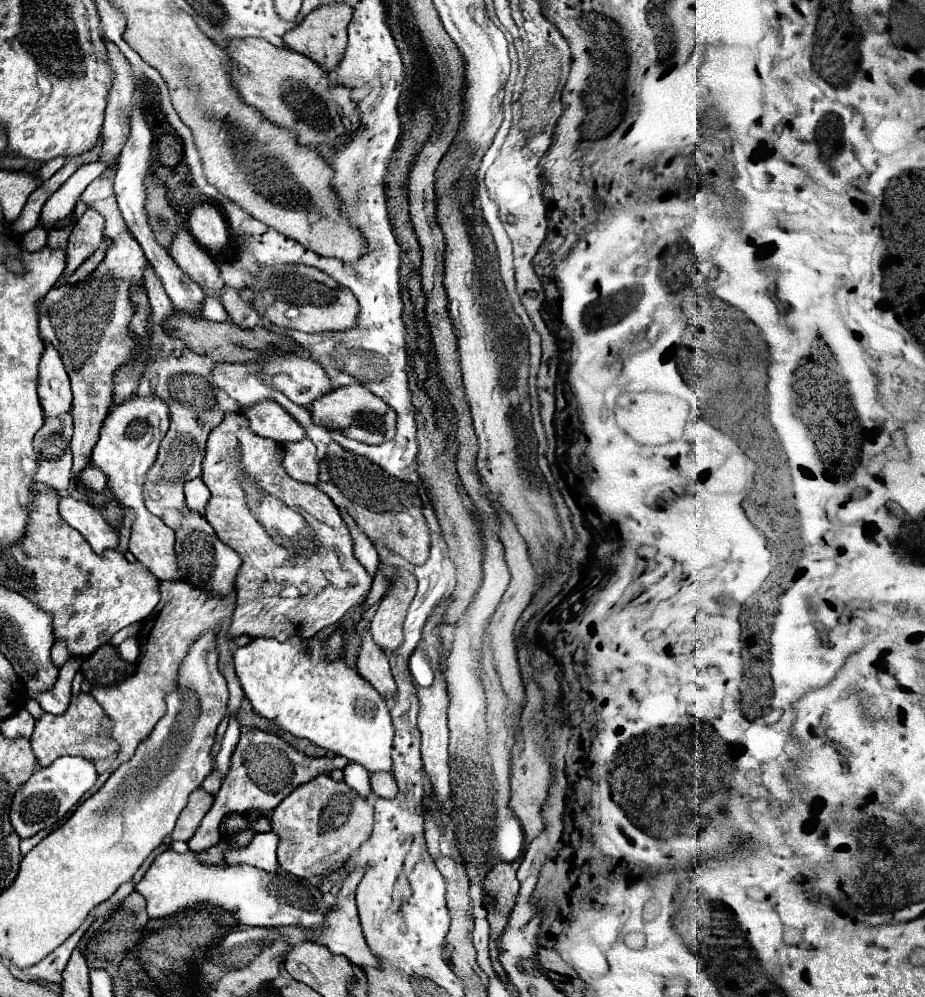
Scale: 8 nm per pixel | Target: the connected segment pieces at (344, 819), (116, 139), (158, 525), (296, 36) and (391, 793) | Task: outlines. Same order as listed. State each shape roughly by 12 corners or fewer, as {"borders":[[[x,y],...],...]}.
{"borders":[[[327,773],[271,813],[281,869],[311,879],[373,829],[373,803]],[[105,39],[115,77],[107,95],[101,159],[117,157],[127,141],[133,69]],[[135,513],[128,550],[157,577],[177,581],[175,531]],[[321,5],[285,45],[331,71],[345,55],[353,7]],[[371,773],[373,793],[393,799],[399,791],[391,773]]]}

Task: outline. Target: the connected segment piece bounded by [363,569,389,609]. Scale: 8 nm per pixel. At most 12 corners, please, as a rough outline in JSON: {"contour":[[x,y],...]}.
{"contour":[[381,569],[373,577],[373,585],[363,609],[377,603],[387,591],[387,579]]}

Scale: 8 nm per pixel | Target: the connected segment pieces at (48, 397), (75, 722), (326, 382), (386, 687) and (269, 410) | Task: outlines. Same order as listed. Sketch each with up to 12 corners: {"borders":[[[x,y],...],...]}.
{"borders":[[[45,343],[39,399],[47,417],[71,413],[71,385],[55,347]],[[89,693],[45,713],[31,745],[41,767],[61,755],[97,761],[119,751]],[[301,355],[267,357],[269,385],[305,407],[333,391],[325,369]],[[365,633],[357,671],[383,697],[395,695],[387,655]],[[277,401],[245,409],[251,431],[277,443],[303,441],[305,429]]]}

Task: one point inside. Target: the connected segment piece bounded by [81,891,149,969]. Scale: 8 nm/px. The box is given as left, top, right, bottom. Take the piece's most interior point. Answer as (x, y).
(104, 946)

